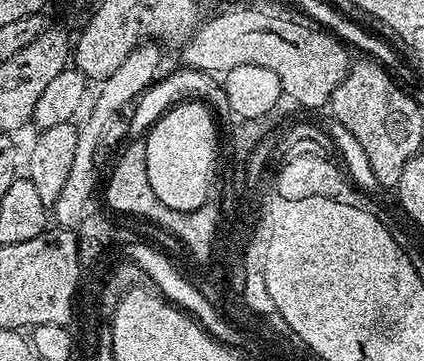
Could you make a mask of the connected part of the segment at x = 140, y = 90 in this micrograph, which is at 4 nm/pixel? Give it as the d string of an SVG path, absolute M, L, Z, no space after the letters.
M144 43L132 51L129 59L109 75L98 86L99 94L95 97L95 106L87 118L82 118L83 125L78 126L79 138L77 139L77 151L73 154L73 163L69 171L69 179L65 183L65 191L59 196L59 200L53 206L53 221L56 226L72 231L78 230L84 217L89 213L87 204L95 193L95 160L99 157L99 149L103 145L103 133L109 127L112 120L118 118L123 108L130 106L132 102L140 98L147 89L150 89L160 76L159 72L160 46L155 43Z

